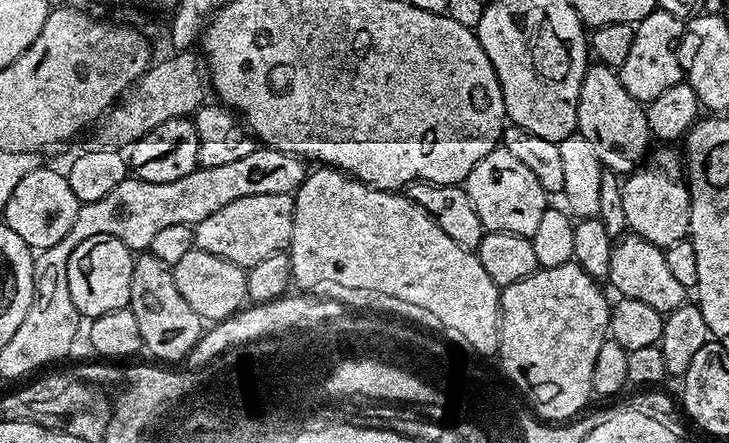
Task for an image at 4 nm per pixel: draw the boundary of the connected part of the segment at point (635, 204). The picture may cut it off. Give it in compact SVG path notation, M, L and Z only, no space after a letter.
M660 146L656 153L653 151L639 165L631 175L621 183L622 207L626 213L626 222L631 235L646 238L654 246L671 250L675 244L680 244L689 239L688 227L690 226L690 194L688 193L688 181L684 171L684 162L679 151L672 146Z

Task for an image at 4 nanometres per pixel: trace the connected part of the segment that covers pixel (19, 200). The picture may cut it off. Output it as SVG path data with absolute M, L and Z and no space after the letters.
M41 166L26 174L26 178L14 186L14 194L10 194L2 210L2 220L29 248L43 250L70 234L70 226L74 226L74 218L78 218L80 205L80 200L74 198L74 190L70 190L67 175L63 171L55 172L52 168Z

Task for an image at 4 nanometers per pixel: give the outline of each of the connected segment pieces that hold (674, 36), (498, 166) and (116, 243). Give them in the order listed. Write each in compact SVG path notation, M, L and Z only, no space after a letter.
M657 10L651 12L645 20L641 20L636 25L630 55L618 70L622 86L626 88L627 93L636 100L647 102L658 98L658 94L663 94L665 90L670 90L670 86L681 83L685 79L686 72L682 67L680 39L685 39L685 36L685 21L674 14Z
M502 146L486 154L486 158L470 170L462 187L470 202L474 202L474 210L478 210L478 218L482 218L485 232L505 232L530 238L542 214L550 207L550 196L544 191L542 182L538 182L530 169Z
M110 234L86 238L86 242L82 242L74 254L70 254L66 270L66 282L70 282L70 298L74 298L74 306L81 317L95 318L110 314L110 310L127 308L133 267L133 249L126 247L118 238Z

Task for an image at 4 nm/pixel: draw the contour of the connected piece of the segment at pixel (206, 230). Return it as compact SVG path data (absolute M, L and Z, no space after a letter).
M293 193L250 194L230 202L230 206L222 206L222 210L214 210L210 218L202 218L202 222L194 225L194 244L206 250L206 254L218 254L218 258L226 258L247 270L258 266L262 258L285 251L293 234Z

